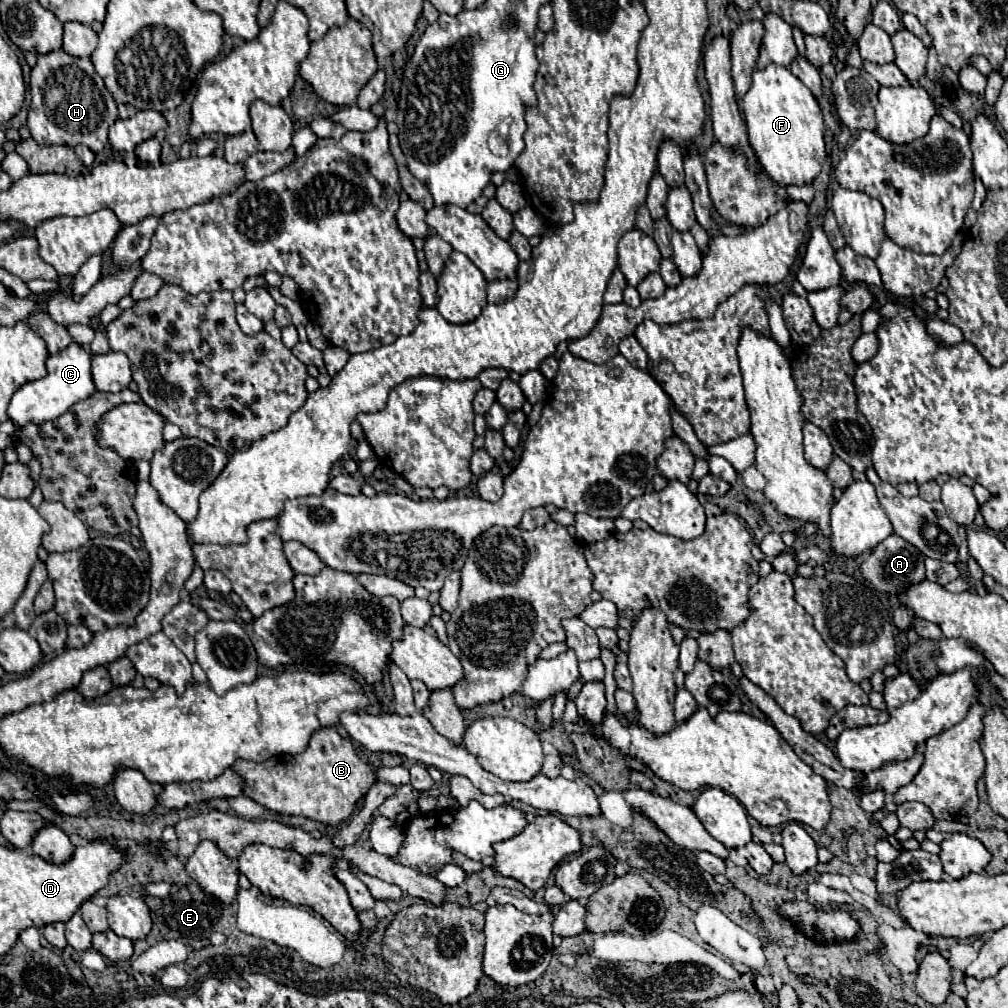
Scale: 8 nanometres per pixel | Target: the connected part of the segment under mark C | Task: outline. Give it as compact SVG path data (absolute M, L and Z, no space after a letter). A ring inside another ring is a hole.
M73 342L71 346L59 350L59 354L51 354L47 358L47 376L23 384L9 402L9 418L15 426L25 426L27 422L47 422L65 414L75 402L89 398L97 388L91 378L91 352L83 346Z

